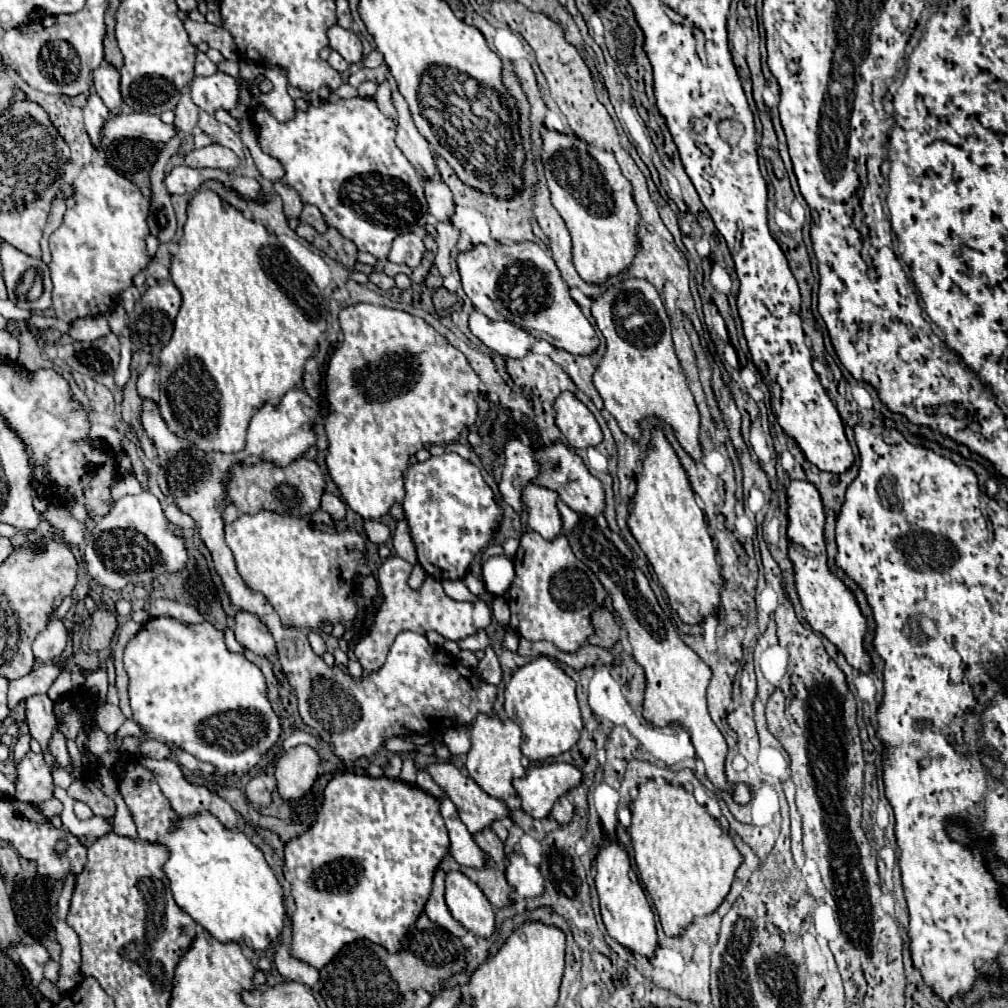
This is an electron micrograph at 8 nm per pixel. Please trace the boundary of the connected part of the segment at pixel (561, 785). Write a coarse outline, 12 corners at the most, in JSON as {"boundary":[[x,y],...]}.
{"boundary":[[568,763],[526,769],[512,785],[522,811],[550,815],[560,795],[582,781]]}

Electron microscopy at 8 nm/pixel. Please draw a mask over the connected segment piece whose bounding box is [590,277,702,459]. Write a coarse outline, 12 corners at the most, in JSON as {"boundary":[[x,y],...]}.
{"boundary":[[622,279],[590,311],[606,339],[592,375],[632,439],[672,425],[700,459],[700,415],[654,285]]}

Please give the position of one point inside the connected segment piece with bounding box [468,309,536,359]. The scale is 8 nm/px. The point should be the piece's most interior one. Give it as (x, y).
(502, 337)

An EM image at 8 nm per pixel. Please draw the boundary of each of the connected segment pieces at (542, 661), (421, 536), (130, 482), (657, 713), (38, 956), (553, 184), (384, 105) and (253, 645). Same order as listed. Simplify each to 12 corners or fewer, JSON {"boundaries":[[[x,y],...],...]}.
{"boundaries":[[[552,659],[518,667],[504,711],[544,761],[582,733],[576,683]],[[456,453],[410,465],[418,563],[462,579],[502,517]],[[129,473],[112,487],[110,503],[122,495],[139,493],[143,488]],[[558,501],[562,533],[622,619],[644,669],[644,719],[682,723],[708,779],[726,741],[706,707],[712,669],[680,639],[630,547]],[[12,943],[10,951],[18,955],[28,969],[32,983],[44,977],[44,963],[50,959],[42,945]],[[540,135],[576,271],[634,259],[638,209],[612,153]],[[390,83],[378,85],[374,95],[378,109],[396,121],[396,109],[390,101]],[[248,611],[234,617],[236,639],[260,657],[274,653],[268,627]]]}

